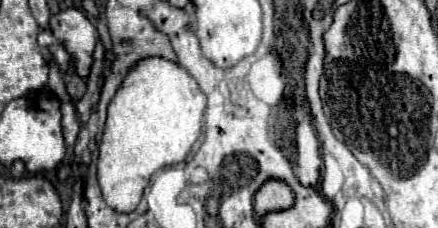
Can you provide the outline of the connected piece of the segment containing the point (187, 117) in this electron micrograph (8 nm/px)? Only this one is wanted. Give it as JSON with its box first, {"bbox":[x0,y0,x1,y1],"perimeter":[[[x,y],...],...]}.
{"bbox":[97,58,206,212],"perimeter":[[[146,58],[136,64],[108,106],[104,136],[98,146],[97,180],[112,210],[132,212],[154,172],[186,160],[200,136],[204,110],[206,98],[182,66],[164,58]]]}

